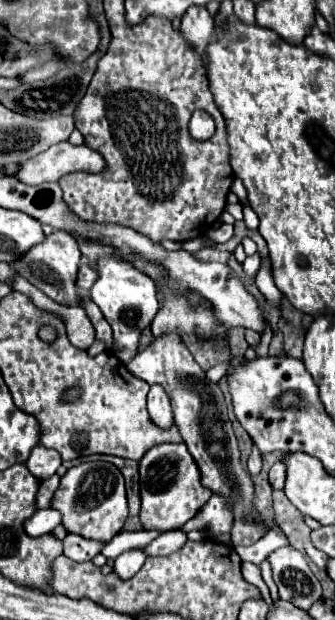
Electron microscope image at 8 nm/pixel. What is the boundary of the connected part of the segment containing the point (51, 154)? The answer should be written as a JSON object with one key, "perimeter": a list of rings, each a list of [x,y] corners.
{"perimeter":[[[60,141],[48,151],[24,161],[16,177],[26,185],[40,185],[46,181],[58,181],[66,173],[102,173],[102,169],[106,169],[106,161],[96,149],[90,149],[84,143],[72,145],[70,141]]]}

